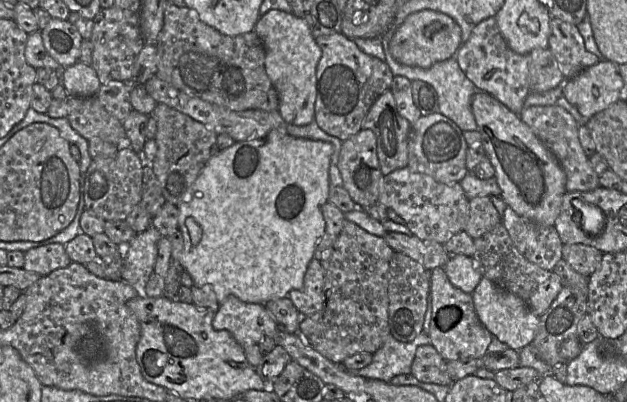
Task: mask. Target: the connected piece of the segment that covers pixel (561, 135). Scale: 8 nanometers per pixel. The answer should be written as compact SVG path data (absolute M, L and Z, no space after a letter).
M554 104L548 106L534 105L523 108L520 119L528 125L534 134L557 159L566 175L566 190L591 191L600 186L599 175L594 171L579 141L579 124L563 107Z

